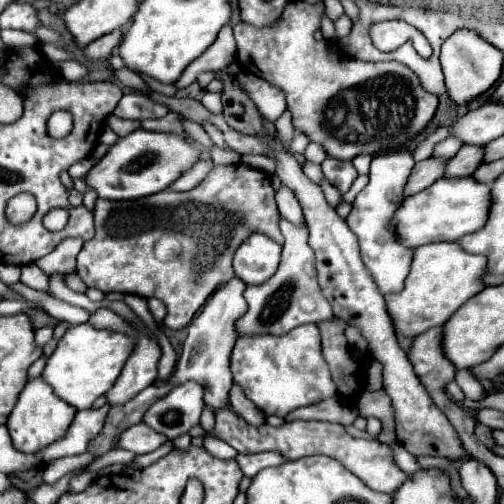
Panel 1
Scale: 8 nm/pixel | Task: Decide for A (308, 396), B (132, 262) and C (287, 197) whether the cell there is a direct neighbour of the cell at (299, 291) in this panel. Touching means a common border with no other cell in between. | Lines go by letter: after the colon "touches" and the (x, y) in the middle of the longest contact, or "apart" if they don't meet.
A: touches (278, 335)
B: touches (281, 231)
C: touches (291, 221)

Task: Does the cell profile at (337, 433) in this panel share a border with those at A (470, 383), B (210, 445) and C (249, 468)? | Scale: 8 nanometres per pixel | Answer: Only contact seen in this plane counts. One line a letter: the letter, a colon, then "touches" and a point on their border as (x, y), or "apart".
A: apart
B: touches (224, 441)
C: touches (264, 451)

